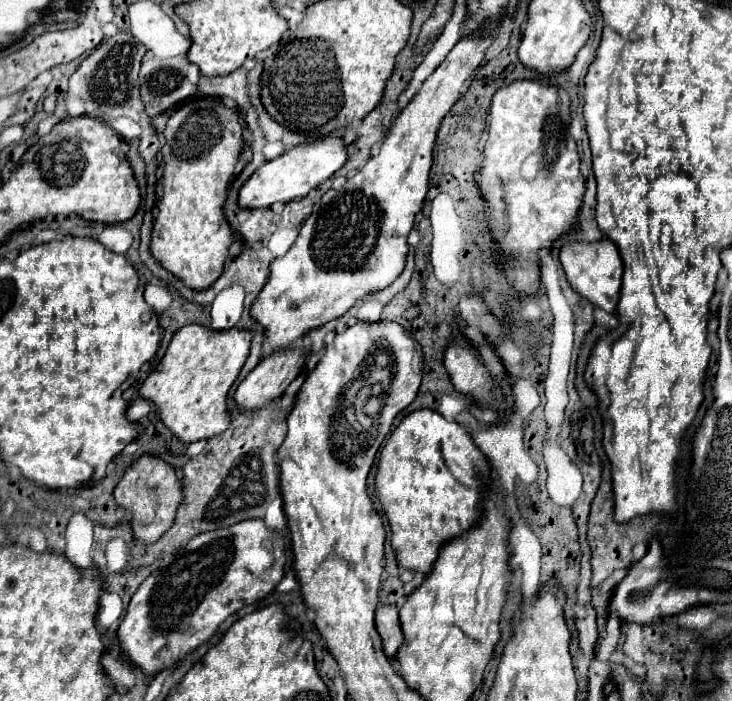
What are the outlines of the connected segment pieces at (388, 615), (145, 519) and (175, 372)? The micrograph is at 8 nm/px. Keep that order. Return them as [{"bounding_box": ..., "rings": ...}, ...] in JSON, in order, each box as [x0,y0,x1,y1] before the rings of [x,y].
[{"bounding_box":[375,606,403,658],"rings":[[[379,606],[375,612],[375,626],[383,638],[383,650],[389,658],[395,658],[399,646],[403,644],[403,632],[399,626],[397,606]]]},{"bounding_box":[115,454,183,544],"rings":[[[145,454],[141,456],[121,478],[121,482],[115,488],[115,500],[125,510],[133,512],[131,528],[135,534],[135,540],[151,544],[159,540],[175,522],[177,508],[183,504],[183,484],[177,476],[177,470],[167,464],[165,460]]]},{"bounding_box":[141,324,251,442],"rings":[[[199,324],[183,326],[173,334],[163,362],[143,382],[141,398],[157,404],[161,422],[177,434],[181,442],[209,440],[229,428],[231,412],[227,394],[249,356],[251,338],[247,330],[211,330]]]}]

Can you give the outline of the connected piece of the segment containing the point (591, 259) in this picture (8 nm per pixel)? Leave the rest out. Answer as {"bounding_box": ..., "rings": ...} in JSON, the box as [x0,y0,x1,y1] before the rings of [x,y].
{"bounding_box":[559,238,623,316],"rings":[[[607,238],[593,242],[593,244],[571,242],[571,244],[563,246],[559,258],[561,258],[561,264],[567,274],[569,284],[581,296],[585,296],[591,304],[595,304],[615,316],[617,302],[619,302],[619,290],[621,290],[621,276],[623,276],[623,262],[621,262],[617,246]]]}

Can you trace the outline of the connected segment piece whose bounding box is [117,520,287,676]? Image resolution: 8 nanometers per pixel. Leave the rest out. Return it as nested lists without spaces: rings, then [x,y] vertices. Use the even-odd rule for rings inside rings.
[[[243,520],[239,524],[233,524],[231,528],[221,528],[215,532],[195,536],[195,540],[181,548],[165,568],[153,572],[133,594],[127,606],[127,614],[117,632],[121,650],[149,676],[155,676],[165,668],[171,668],[177,660],[187,656],[203,642],[207,642],[227,616],[243,608],[245,602],[239,592],[243,592],[245,588],[255,588],[261,576],[265,578],[267,596],[281,582],[285,574],[285,562],[287,558],[283,534],[269,530],[263,520]]]

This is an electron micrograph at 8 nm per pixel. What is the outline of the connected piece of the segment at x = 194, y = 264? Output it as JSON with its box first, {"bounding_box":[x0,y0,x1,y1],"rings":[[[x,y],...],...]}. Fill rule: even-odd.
{"bounding_box":[151,98,243,290],"rings":[[[197,98],[183,102],[179,110],[169,118],[167,128],[163,132],[165,144],[161,148],[161,156],[165,160],[163,172],[163,198],[159,200],[159,216],[155,218],[153,236],[151,236],[151,252],[161,262],[161,266],[181,278],[189,288],[203,290],[209,288],[221,274],[225,260],[229,258],[229,248],[235,242],[235,232],[223,214],[223,206],[227,200],[229,184],[235,174],[235,164],[239,160],[243,148],[243,126],[239,124],[239,116],[231,106],[225,106],[221,98]]]}

